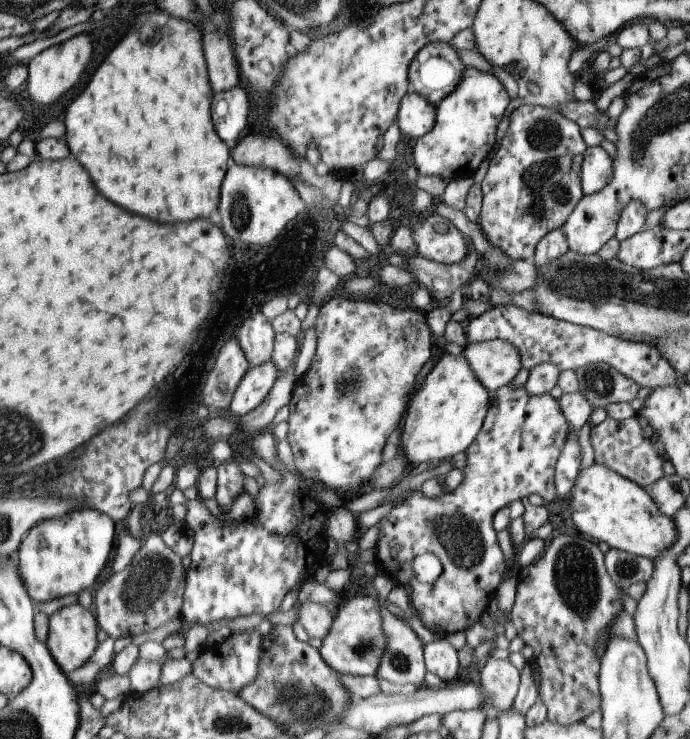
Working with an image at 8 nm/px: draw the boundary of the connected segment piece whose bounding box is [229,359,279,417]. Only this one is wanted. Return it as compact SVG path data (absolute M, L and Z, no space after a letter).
M272 359L256 367L250 367L232 398L229 407L232 415L244 417L260 406L278 378L279 371Z

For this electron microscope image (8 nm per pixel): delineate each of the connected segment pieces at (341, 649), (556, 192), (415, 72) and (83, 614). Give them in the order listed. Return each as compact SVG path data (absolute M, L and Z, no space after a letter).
M354 596L345 606L336 609L330 633L322 640L322 648L318 651L328 667L354 677L377 674L388 645L380 605L380 601L372 596Z
M521 105L512 112L509 119L510 127L508 128L508 132L506 132L502 142L500 142L500 150L498 150L498 153L490 161L488 173L484 176L484 180L482 180L481 192L483 195L483 202L481 205L478 226L480 226L486 241L493 248L499 249L504 255L507 255L510 259L533 260L536 246L541 242L541 239L551 231L558 229L559 227L561 228L566 223L566 220L573 214L576 204L579 204L580 200L585 197L581 190L581 169L585 151L589 147L585 144L581 136L581 129L573 121L570 121L562 116L562 114L559 114L556 109L550 109L539 105Z
M429 43L410 64L411 91L437 106L457 88L466 70L450 43Z
M77 603L62 608L49 618L49 634L45 644L58 667L66 675L86 664L98 647L98 624L94 614L93 610L83 608Z

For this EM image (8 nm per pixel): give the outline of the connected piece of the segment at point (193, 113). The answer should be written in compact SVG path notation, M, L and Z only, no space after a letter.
M166 20L162 30L162 38L158 44L144 44L138 36L138 28L130 30L120 44L108 54L108 58L98 66L98 70L92 74L86 94L82 92L66 112L66 144L70 152L76 156L76 160L86 168L88 176L92 176L92 184L96 190L106 198L112 200L112 204L120 204L120 208L144 216L148 220L160 222L160 224L176 224L176 222L186 222L186 220L196 220L196 218L210 218L210 214L218 208L220 202L220 186L224 180L224 174L228 170L228 160L230 160L230 149L214 132L212 122L210 122L210 102L212 102L212 90L208 84L208 74L206 74L206 62L204 62L204 52L202 52L202 42L200 42L200 32L194 28L193 24L184 20Z

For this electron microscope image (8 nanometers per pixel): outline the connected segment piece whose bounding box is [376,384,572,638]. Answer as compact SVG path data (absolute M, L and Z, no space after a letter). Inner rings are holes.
M512 384L498 388L489 394L491 406L485 417L482 429L475 442L464 452L466 467L463 469L464 480L454 492L444 492L440 497L427 498L418 491L397 504L392 511L382 518L380 523L379 543L376 563L383 565L391 574L395 586L408 590L410 604L417 613L423 626L432 633L446 638L448 635L466 631L480 622L486 614L492 599L508 572L499 543L493 528L496 512L525 496L537 494L544 502L552 502L556 497L555 467L571 429L560 409L558 400L550 393L528 395L525 386L518 388ZM432 552L440 558L443 570L440 577L432 583L422 583L415 578L412 560L418 554Z

